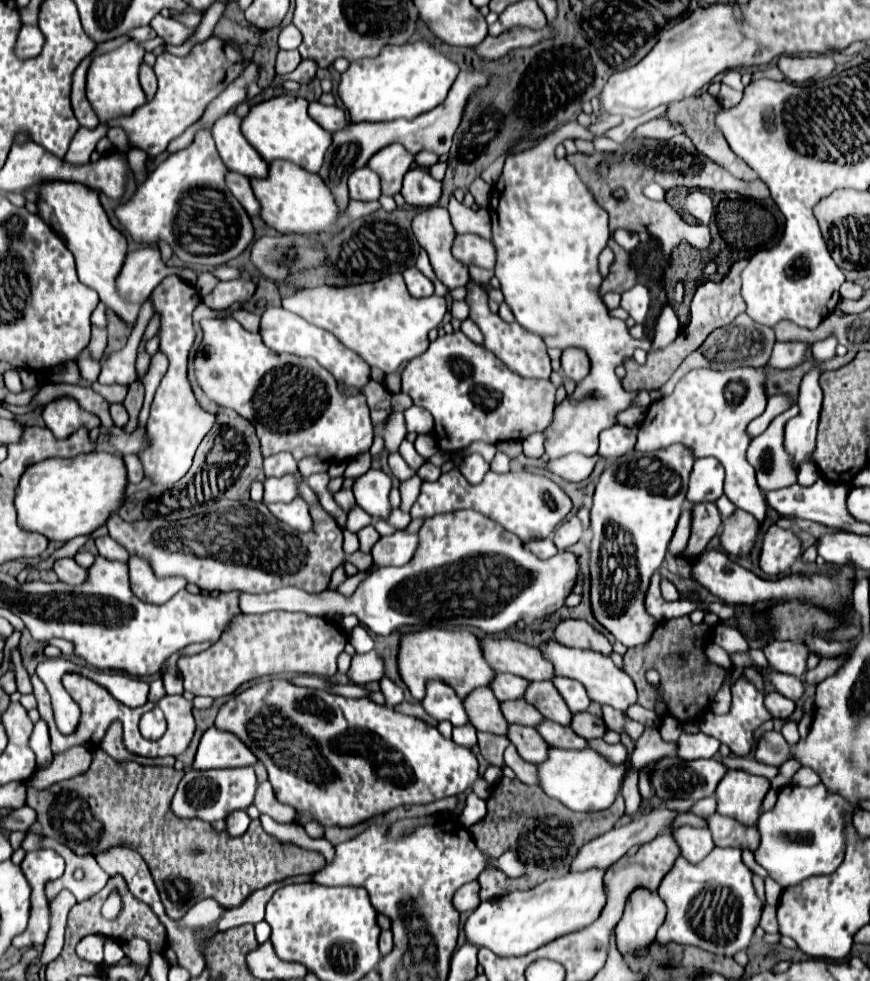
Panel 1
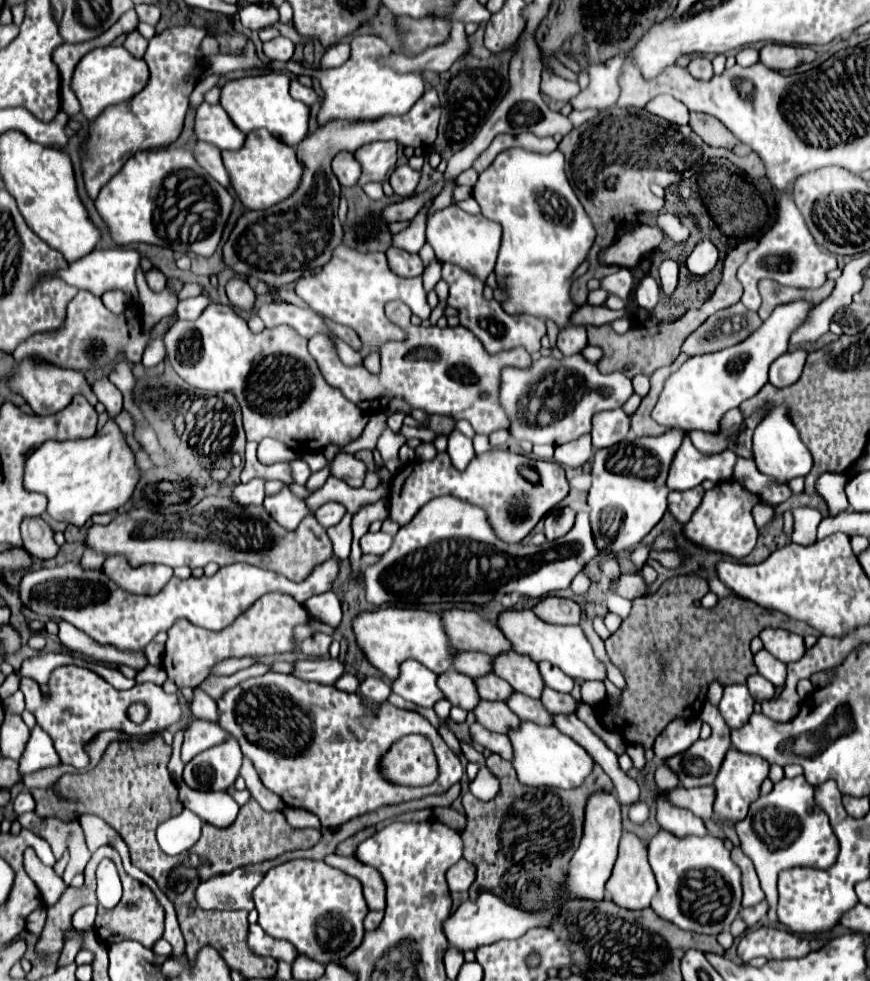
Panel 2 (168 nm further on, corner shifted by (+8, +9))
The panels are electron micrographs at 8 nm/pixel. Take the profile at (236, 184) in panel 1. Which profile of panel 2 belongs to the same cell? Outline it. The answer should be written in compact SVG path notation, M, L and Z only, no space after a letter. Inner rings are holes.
M198 141L196 143L196 161L200 163L200 167L204 167L210 177L214 177L222 187L230 189L232 187L232 181L230 181L230 175L222 163L222 155L220 155L220 149L216 149L214 145L208 145L208 143L202 143Z

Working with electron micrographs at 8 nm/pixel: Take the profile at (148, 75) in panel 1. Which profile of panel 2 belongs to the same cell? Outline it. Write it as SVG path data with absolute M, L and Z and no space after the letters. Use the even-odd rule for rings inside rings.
M132 31L132 33L128 35L128 39L124 41L124 47L126 47L126 49L130 51L130 55L136 57L136 59L142 59L142 57L144 57L146 45L148 45L148 41L146 41L138 31Z

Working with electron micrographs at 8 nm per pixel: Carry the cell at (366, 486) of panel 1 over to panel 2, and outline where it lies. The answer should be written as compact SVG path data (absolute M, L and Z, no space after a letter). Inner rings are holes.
M340 453L334 461L332 461L332 475L346 481L346 485L350 487L362 487L364 485L364 477L366 477L366 465L356 459L354 455L346 455Z

